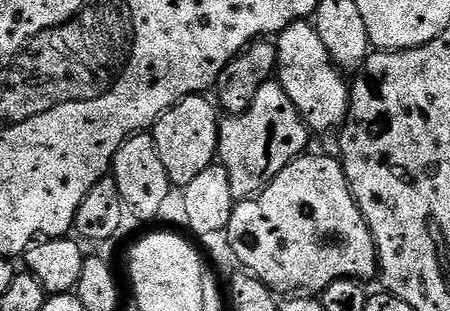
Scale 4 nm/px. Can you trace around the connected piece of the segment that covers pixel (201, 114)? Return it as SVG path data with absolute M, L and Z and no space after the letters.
M203 96L184 98L164 112L153 127L157 152L161 156L161 164L165 164L165 172L169 172L172 187L189 185L216 161L215 153L219 150L219 118L215 115L216 107L211 107L205 99Z

